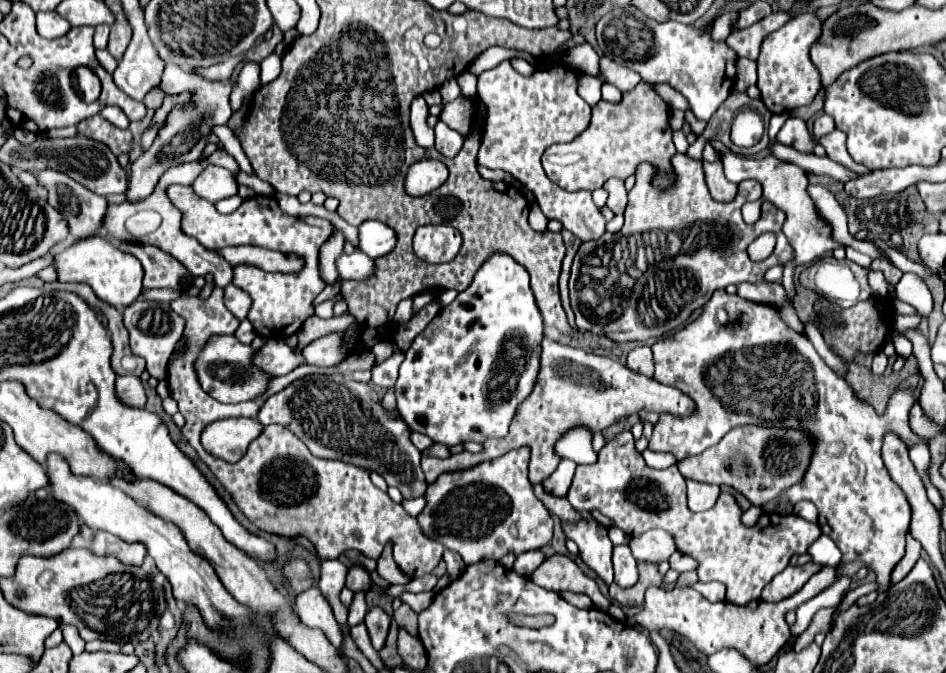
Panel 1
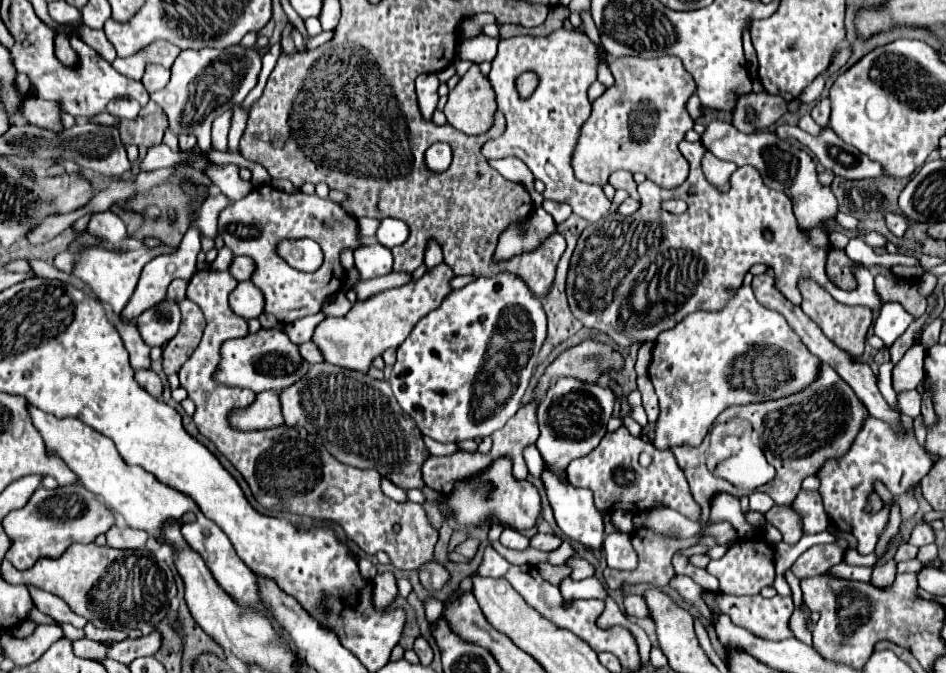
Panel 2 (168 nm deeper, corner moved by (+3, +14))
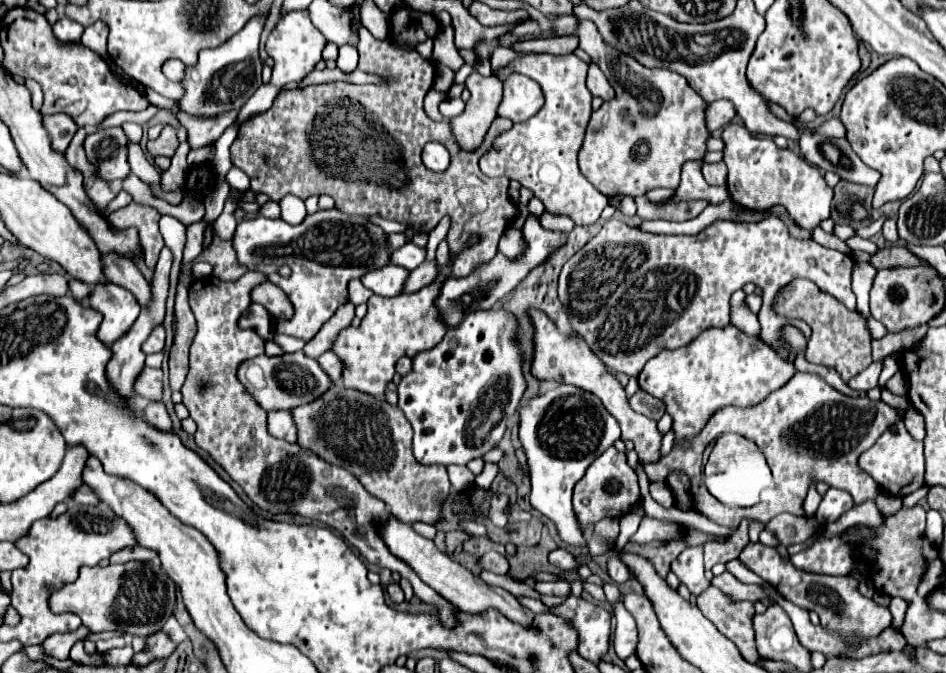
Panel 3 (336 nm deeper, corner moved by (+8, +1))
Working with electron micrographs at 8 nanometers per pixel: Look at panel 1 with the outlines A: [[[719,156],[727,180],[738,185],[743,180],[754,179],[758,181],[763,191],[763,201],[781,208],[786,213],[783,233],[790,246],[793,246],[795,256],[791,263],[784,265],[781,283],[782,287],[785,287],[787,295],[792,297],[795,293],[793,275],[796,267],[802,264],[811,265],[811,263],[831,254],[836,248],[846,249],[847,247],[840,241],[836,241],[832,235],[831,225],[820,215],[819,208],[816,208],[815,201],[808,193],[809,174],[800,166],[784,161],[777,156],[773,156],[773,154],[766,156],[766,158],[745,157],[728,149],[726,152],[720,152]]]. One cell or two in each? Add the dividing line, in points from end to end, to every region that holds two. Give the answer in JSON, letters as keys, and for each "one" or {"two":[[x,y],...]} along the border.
{"A":"one"}

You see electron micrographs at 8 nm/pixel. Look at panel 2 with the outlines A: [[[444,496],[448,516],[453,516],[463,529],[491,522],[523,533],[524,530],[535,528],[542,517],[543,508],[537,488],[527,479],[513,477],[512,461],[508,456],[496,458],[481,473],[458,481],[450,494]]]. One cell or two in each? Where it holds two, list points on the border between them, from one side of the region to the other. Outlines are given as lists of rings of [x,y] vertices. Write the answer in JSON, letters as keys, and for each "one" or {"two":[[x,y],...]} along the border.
{"A":"one"}

